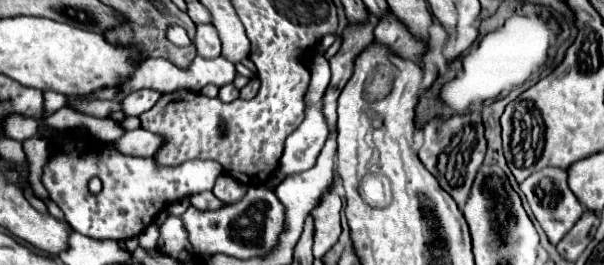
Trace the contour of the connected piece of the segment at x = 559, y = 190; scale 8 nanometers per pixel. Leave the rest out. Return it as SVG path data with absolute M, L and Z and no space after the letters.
M544 168L540 172L534 172L532 176L528 176L522 184L520 184L520 190L524 192L528 204L530 204L530 210L534 214L534 218L538 220L538 224L542 226L542 230L546 232L550 244L558 244L564 234L576 224L576 220L582 216L584 208L582 204L576 200L576 196L572 194L572 190L568 188L568 182L566 182L566 170L560 170L560 168Z

